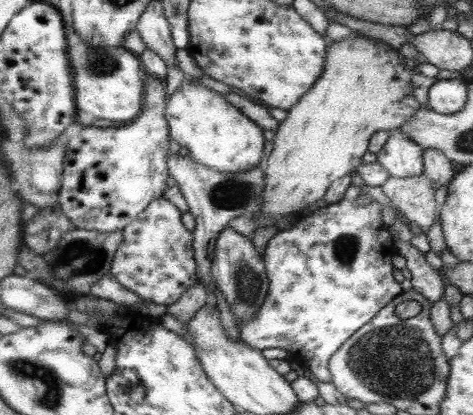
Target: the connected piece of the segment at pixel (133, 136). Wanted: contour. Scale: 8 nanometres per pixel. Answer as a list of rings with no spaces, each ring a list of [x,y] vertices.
[[[142,71],[144,85],[143,110],[130,124],[118,129],[112,127],[84,126],[76,135],[67,139],[62,160],[62,175],[59,177],[57,203],[62,213],[75,228],[102,233],[121,230],[128,225],[149,203],[162,196],[168,179],[167,155],[169,127],[164,117],[166,93],[161,79],[146,76]]]

